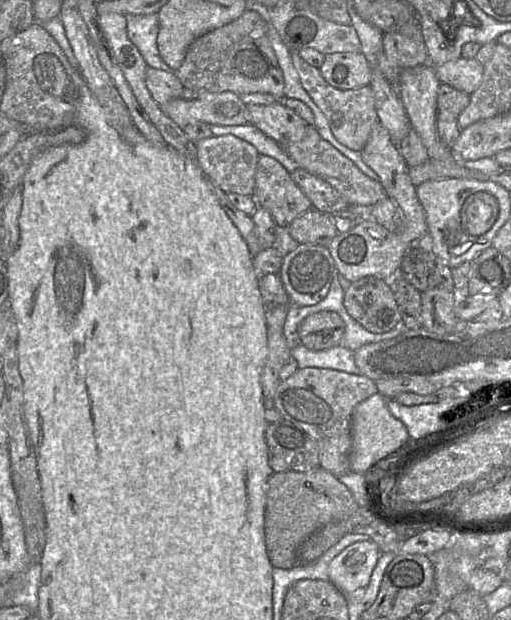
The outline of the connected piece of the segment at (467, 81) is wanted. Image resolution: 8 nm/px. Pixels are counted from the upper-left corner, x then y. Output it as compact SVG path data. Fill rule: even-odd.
M460 57L442 64L435 71L441 83L471 94L481 84L484 65L476 59Z

